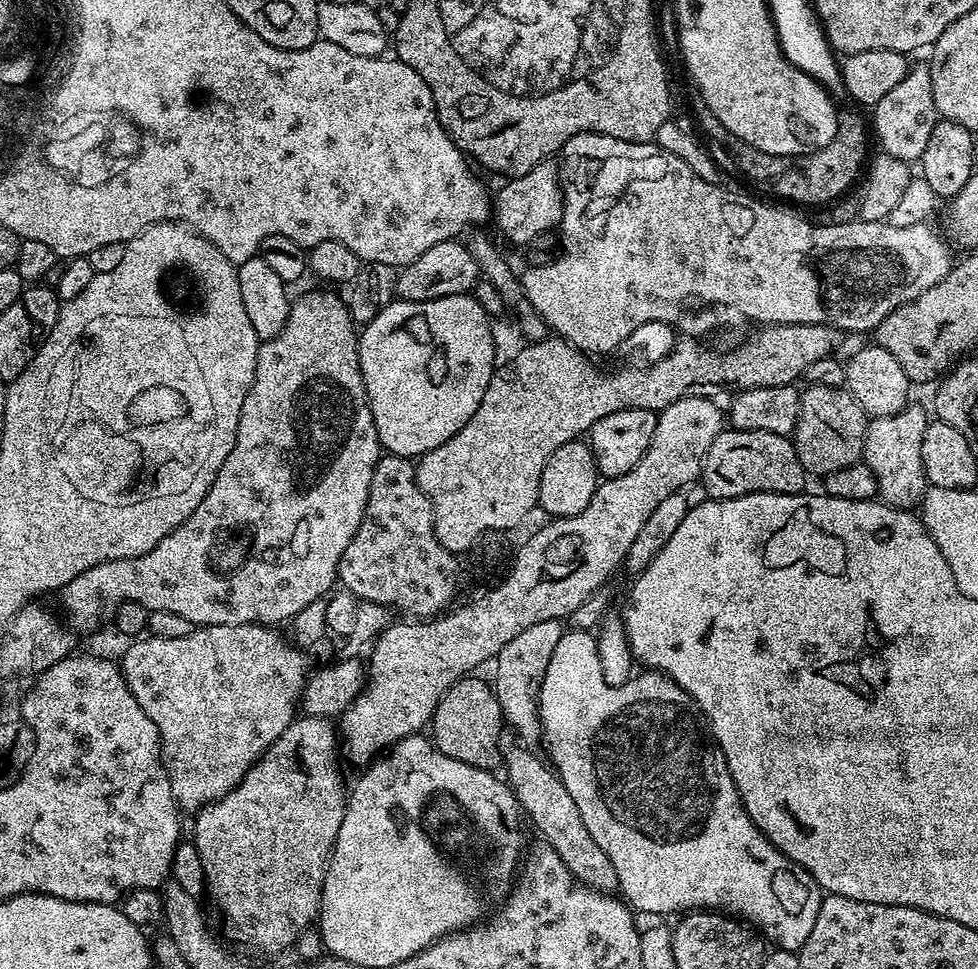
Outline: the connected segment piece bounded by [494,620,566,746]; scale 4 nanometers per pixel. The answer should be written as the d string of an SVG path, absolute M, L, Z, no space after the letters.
M561 621L538 622L518 634L518 638L506 642L496 655L496 680L494 687L500 709L504 711L507 727L517 732L525 745L536 746L542 740L540 727L540 683L546 674L546 666L550 666L550 658L554 658L554 646L564 637L566 628Z

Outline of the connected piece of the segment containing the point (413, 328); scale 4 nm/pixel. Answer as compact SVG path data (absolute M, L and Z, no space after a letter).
M475 295L447 296L426 302L410 302L399 298L386 305L359 333L360 369L374 414L380 447L394 456L419 458L442 446L478 410L492 371L498 367L496 340L492 337L490 313L476 301Z

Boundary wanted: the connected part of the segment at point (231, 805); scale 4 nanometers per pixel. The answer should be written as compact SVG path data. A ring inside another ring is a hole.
M301 715L299 718L292 721L290 726L286 726L286 730L282 730L282 734L272 745L269 746L266 751L260 755L260 759L257 760L256 764L253 765L251 769L247 773L245 773L244 777L236 786L234 786L234 790L230 790L227 792L222 799L214 801L212 804L208 804L206 807L200 809L199 812L195 813L194 820L196 820L196 825L193 826L192 832L196 837L194 837L194 843L196 845L196 849L198 850L198 854L202 858L202 870L204 871L204 882L206 885L207 895L210 897L212 895L212 900L214 903L220 907L220 912L224 915L224 920L228 923L228 932L233 936L236 940L241 940L244 944L249 944L252 948L257 948L260 952L280 952L283 948L291 949L293 945L295 945L296 941L299 939L299 936L304 931L309 929L311 924L308 924L317 919L320 915L320 903L322 902L322 886L324 885L324 879L326 878L326 870L328 868L328 862L332 858L332 847L334 846L334 842L338 838L338 826L342 826L342 818L344 817L344 806L346 803L346 784L344 788L344 780L340 777L340 764L336 761L336 752L338 756L338 728L335 723L329 717L326 716L306 716Z

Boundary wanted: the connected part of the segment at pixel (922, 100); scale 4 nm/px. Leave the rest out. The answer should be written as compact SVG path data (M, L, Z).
M913 63L909 67L906 78L885 94L871 109L870 128L874 140L880 143L880 152L890 154L894 158L902 158L909 162L918 162L926 150L926 142L930 142L930 134L937 122L934 106L934 86L932 85L932 70L927 63Z

